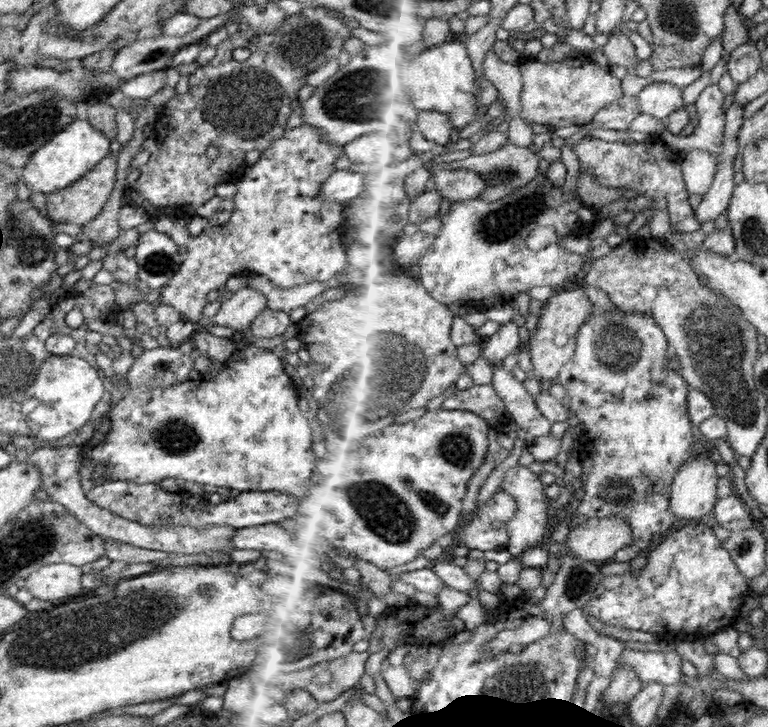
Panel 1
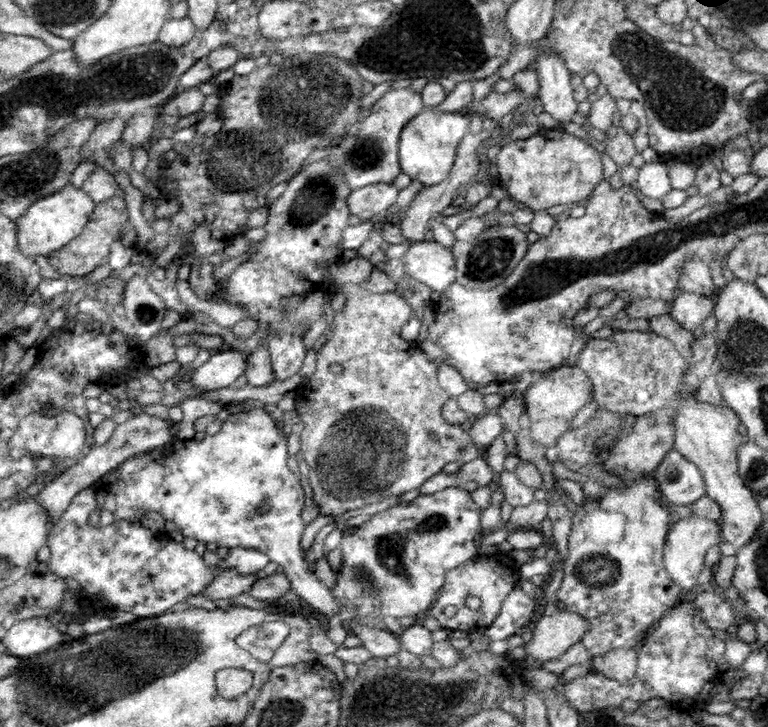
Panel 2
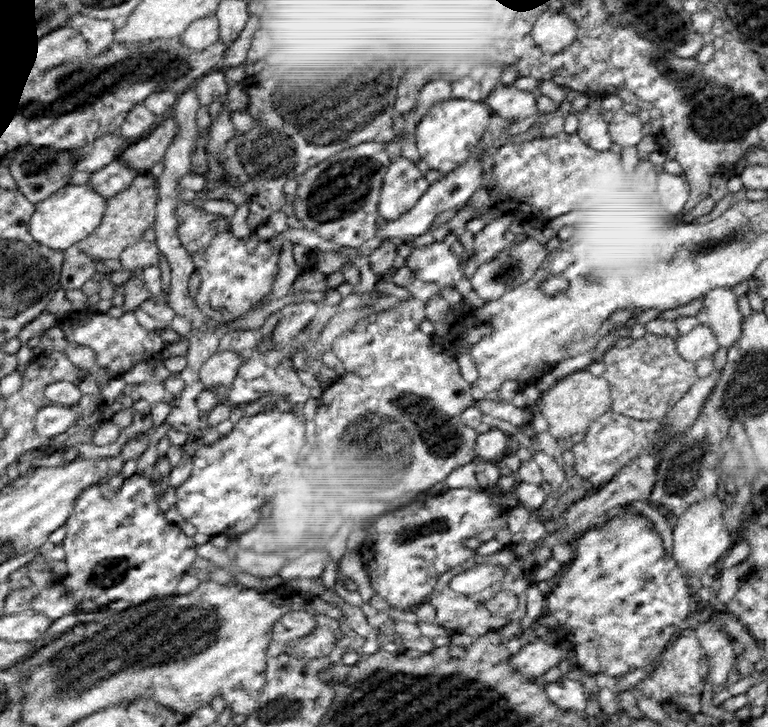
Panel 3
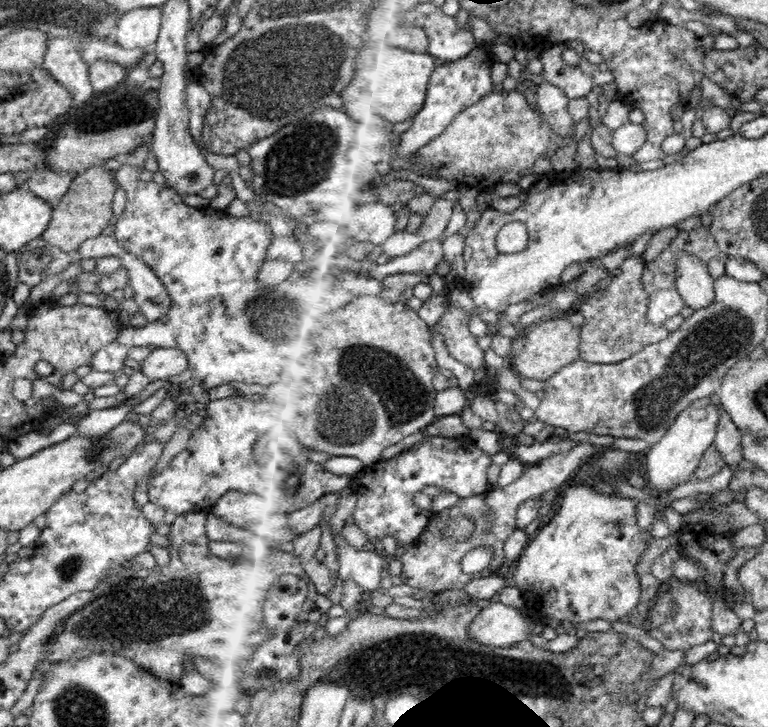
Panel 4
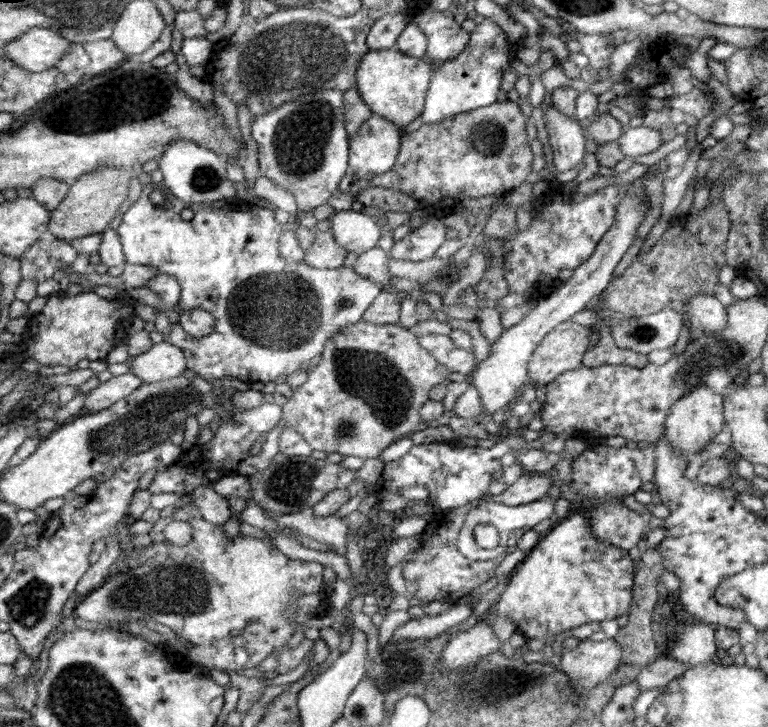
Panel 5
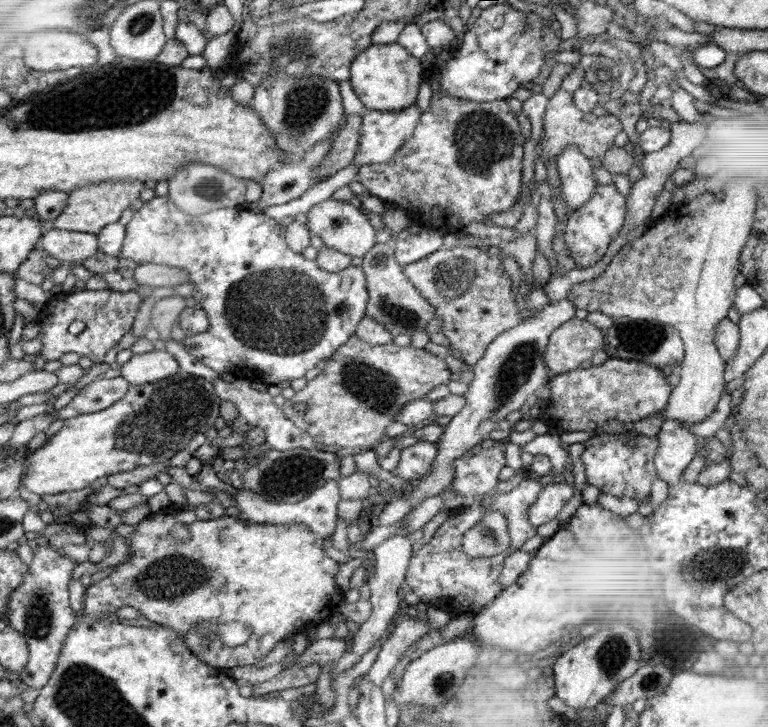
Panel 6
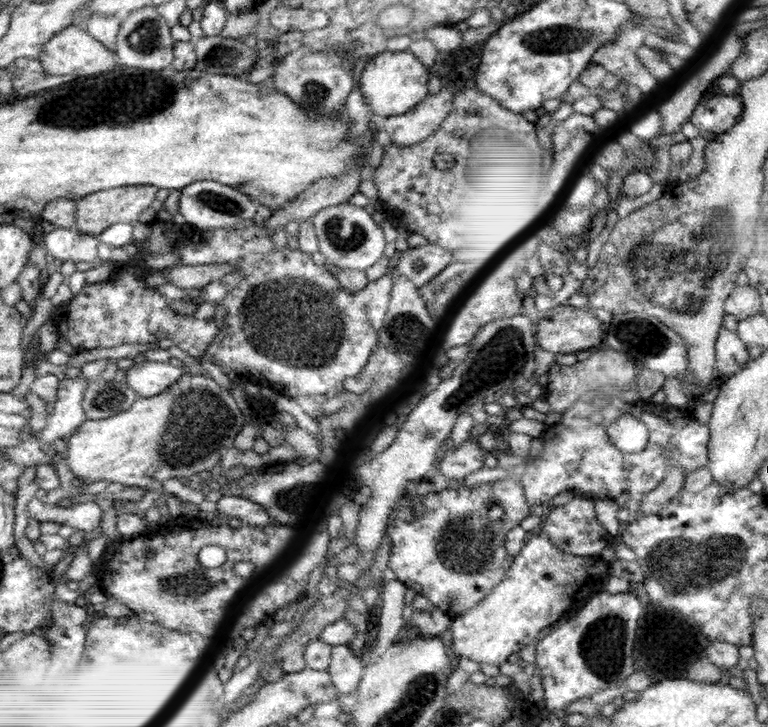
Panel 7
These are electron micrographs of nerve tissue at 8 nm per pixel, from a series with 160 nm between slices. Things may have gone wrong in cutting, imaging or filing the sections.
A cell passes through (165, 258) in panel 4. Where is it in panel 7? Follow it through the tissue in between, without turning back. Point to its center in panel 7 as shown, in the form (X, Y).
(293, 325)

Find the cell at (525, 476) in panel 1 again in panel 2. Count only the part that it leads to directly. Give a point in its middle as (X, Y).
(517, 610)

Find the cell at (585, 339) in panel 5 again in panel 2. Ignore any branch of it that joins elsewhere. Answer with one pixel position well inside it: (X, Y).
(550, 405)

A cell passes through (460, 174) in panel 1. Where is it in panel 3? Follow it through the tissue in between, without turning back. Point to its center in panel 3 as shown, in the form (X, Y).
(435, 264)

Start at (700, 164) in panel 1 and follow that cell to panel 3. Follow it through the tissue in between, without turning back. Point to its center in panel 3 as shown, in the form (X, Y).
(720, 312)

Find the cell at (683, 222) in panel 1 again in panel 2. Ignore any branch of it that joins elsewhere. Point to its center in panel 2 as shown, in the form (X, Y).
(491, 336)

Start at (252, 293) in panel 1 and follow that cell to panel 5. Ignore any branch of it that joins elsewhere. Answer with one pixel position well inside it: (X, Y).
(163, 362)

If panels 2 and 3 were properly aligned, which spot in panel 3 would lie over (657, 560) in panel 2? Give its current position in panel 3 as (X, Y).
(662, 570)

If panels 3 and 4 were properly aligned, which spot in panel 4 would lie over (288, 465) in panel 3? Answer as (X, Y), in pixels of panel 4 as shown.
(258, 447)

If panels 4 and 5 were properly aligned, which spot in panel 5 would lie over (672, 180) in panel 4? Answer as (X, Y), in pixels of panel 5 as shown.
(670, 187)

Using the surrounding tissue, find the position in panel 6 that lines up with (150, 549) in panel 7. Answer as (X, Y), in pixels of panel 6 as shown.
(134, 536)

